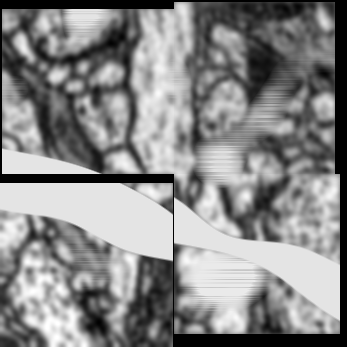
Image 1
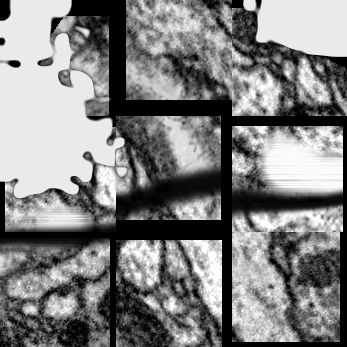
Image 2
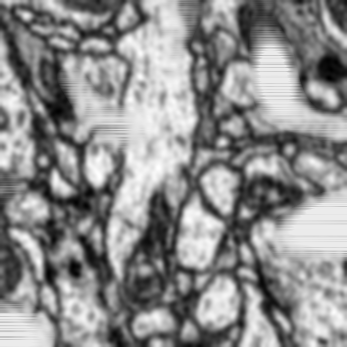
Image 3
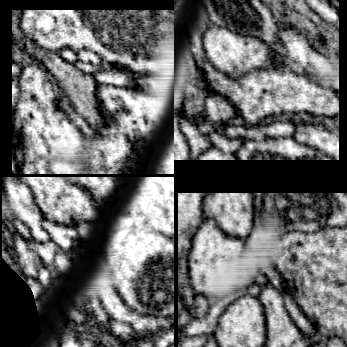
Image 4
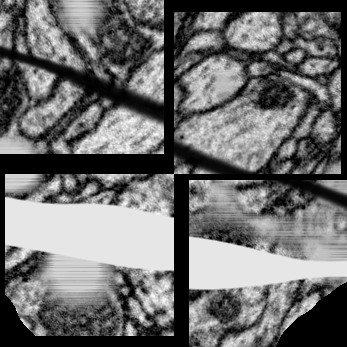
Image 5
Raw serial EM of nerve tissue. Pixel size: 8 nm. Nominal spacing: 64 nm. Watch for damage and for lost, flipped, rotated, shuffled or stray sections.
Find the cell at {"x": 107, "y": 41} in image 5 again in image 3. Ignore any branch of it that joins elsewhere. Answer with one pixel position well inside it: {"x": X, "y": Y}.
{"x": 270, "y": 188}

